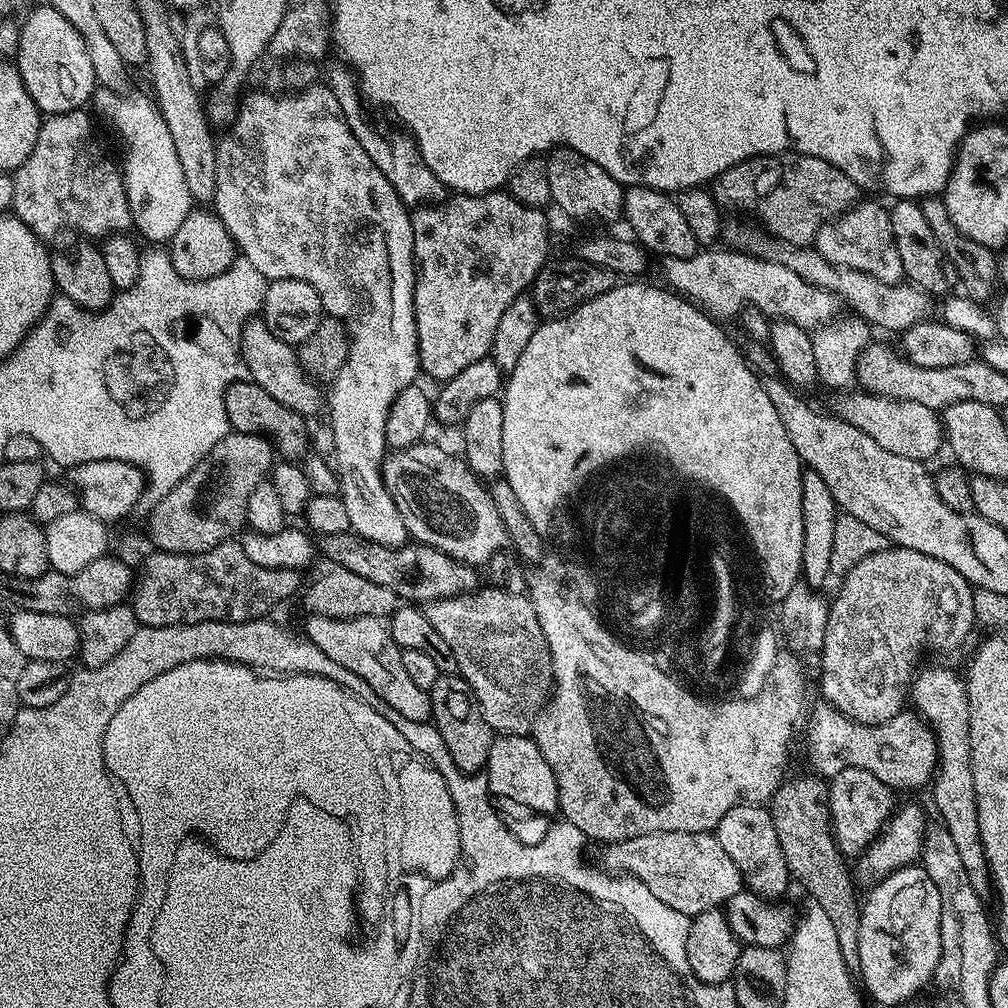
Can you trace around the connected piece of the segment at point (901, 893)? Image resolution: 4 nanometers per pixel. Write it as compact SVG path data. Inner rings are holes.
M908 867L891 872L885 880L871 885L869 892L872 893L869 894L868 901L865 899L860 909L858 947L862 988L869 997L872 995L880 1004L904 1004L911 996L918 995L924 987L928 988L933 983L942 950L939 934L941 899L939 896L924 896L924 880L908 880Z

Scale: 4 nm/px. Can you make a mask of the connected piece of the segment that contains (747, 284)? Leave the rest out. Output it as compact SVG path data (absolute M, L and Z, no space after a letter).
M720 247L698 250L690 258L665 259L663 283L677 296L691 300L713 318L739 317L743 309L750 305L764 312L768 318L779 318L800 328L819 330L841 315L842 301L839 296L806 282L806 278L798 278L790 266L782 266L777 260L749 256L744 250L731 252Z

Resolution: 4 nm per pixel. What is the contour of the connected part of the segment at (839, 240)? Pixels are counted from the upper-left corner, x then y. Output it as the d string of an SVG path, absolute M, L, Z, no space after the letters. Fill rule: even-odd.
M861 199L847 212L823 225L817 231L814 247L835 268L849 268L865 272L884 284L899 284L905 279L902 258L898 258L898 246L894 242L892 217L887 207L872 200Z

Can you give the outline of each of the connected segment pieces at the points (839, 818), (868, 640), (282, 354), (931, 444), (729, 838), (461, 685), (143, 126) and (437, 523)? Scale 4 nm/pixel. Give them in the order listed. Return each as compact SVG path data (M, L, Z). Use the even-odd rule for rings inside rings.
M847 768L831 777L828 784L828 813L832 819L832 833L838 850L846 858L859 858L868 849L884 825L892 819L894 803L893 789L886 787L870 770Z
M889 546L862 558L839 581L840 589L830 600L825 642L818 653L820 692L831 707L858 724L881 724L905 711L912 681L918 671L916 659L923 648L948 652L977 627L974 589L954 566L930 558L918 550Z
M253 318L244 323L244 329L240 335L240 357L244 363L244 371L247 379L253 380L270 398L282 402L290 410L298 415L311 418L316 411L322 408L322 388L313 377L307 375L300 364L297 349L293 345L282 342L282 338L274 338L270 330L265 326L263 319Z
M863 390L844 394L841 400L832 404L831 411L841 420L850 422L862 434L870 434L882 450L890 450L890 454L899 454L901 458L914 458L928 462L931 456L936 456L946 444L944 422L941 413L930 406L922 406L922 402L906 402L895 400L889 396L874 396ZM856 392L856 393L855 393ZM852 395L853 396L848 396Z
M736 804L726 814L722 822L714 829L716 841L730 854L734 866L738 866L747 891L756 892L765 898L780 898L790 885L786 858L782 846L778 846L778 830L774 830L774 818L764 804Z
M442 674L434 682L430 695L431 723L435 724L438 734L442 734L442 742L446 742L446 750L450 750L450 758L454 758L458 770L469 774L483 773L488 766L494 733L482 718L480 703L474 698L464 677L459 674Z
M100 88L93 93L92 104L110 122L120 140L121 172L133 229L138 230L148 240L147 243L166 244L193 211L194 201L160 108L149 95L138 92L124 94L115 89Z
M428 443L411 444L409 448L398 448L385 455L380 473L386 490L394 506L398 506L398 514L402 514L402 522L413 541L441 548L445 554L461 560L463 564L485 565L506 544L502 518L498 518L498 506L494 506L492 493L485 485L484 488L480 485L483 483L468 469L463 458L451 456L446 449Z

